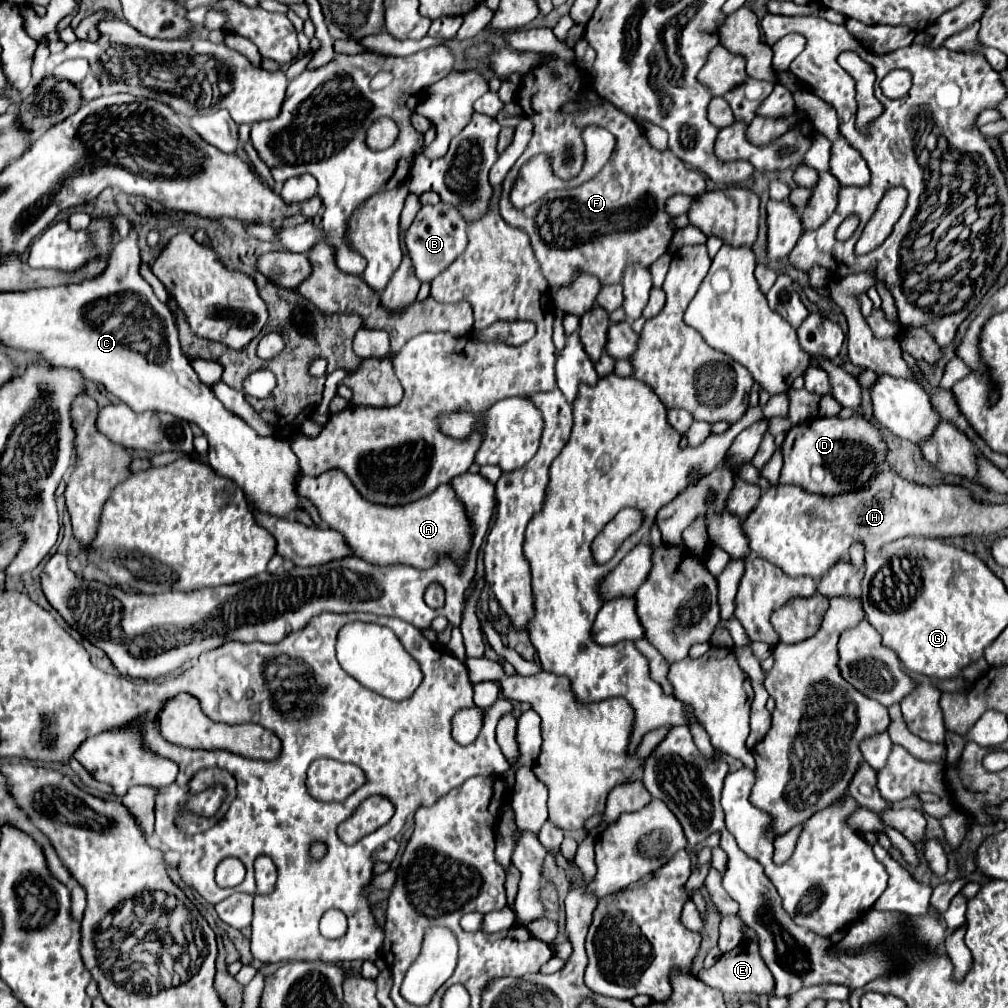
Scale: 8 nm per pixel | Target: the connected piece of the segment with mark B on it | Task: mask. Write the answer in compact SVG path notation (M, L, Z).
M438 202L438 204L428 204L422 206L418 216L414 218L412 226L406 230L406 248L410 252L416 276L422 282L434 280L442 270L446 270L466 248L466 220L456 210L456 206L448 206L448 202Z

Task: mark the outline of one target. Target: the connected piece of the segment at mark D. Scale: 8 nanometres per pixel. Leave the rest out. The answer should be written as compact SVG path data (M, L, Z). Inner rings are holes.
M852 416L846 420L840 418L814 418L810 424L792 426L782 442L784 468L780 476L780 484L798 484L808 492L816 494L840 494L852 488L862 488L874 476L878 464L886 460L886 444L882 442L878 430L860 416ZM850 446L854 446L854 454L850 454ZM812 466L824 466L826 478L816 484L810 478Z

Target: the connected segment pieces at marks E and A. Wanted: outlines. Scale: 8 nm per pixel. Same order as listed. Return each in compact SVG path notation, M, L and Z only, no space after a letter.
M744 940L724 954L712 968L700 970L698 978L720 992L770 994L774 990L772 974L758 952L758 942Z
M328 470L318 478L302 476L298 492L312 498L322 520L340 530L356 556L378 566L404 564L418 570L436 566L442 556L454 558L462 568L472 546L472 526L464 504L458 500L450 484L438 486L430 496L424 496L406 506L378 506L364 500L342 470Z

